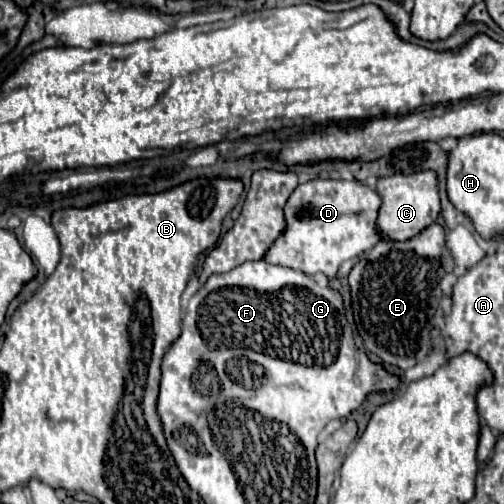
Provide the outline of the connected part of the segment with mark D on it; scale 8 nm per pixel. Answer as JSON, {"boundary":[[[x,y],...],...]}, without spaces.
{"boundary":[[[314,178],[298,184],[284,206],[288,226],[266,252],[264,260],[310,276],[322,272],[328,280],[332,280],[344,260],[372,250],[380,240],[376,234],[378,208],[380,196],[356,180]]]}

